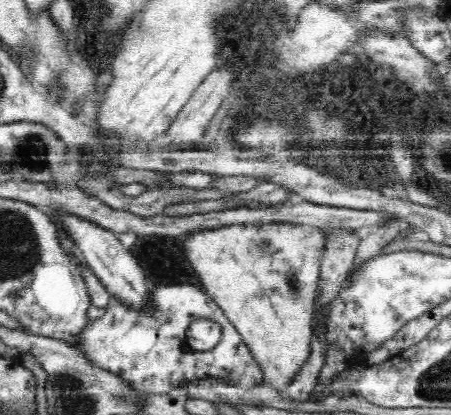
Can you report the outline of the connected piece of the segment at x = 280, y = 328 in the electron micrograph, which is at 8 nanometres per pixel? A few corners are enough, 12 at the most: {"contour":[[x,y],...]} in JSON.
{"contour":[[322,231],[188,234],[199,285],[284,388],[310,352]]}

